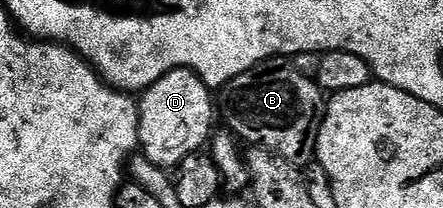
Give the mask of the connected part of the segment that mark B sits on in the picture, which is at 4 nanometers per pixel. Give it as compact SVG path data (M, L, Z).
M280 58L247 69L225 84L219 95L220 118L221 115L225 118L226 125L234 131L230 132L238 140L246 139L246 144L265 148L296 165L314 162L326 106L326 92L322 91L316 78L304 75L292 62Z

